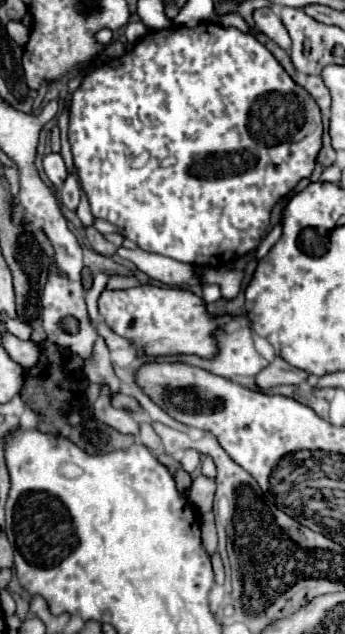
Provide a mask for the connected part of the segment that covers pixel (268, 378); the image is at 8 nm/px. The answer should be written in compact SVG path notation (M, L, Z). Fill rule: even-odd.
M275 357L275 361L271 361L261 373L257 373L255 383L261 391L265 391L277 385L299 385L305 377L307 377L305 371L289 365L281 357Z

